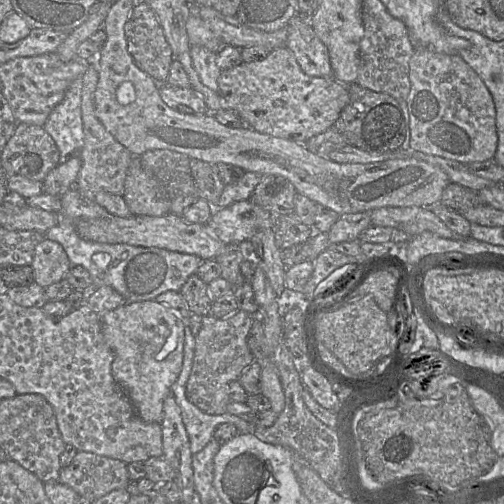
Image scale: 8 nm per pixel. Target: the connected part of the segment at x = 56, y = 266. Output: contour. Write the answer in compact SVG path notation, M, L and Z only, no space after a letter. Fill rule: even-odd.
M44 239L35 247L31 267L34 282L47 288L63 280L71 264L59 243Z

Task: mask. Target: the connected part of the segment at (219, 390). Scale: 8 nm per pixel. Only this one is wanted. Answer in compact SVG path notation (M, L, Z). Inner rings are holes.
M237 310L225 318L215 318L211 314L202 318L186 385L187 399L202 412L209 415L227 413L227 407L231 403L230 384L238 381L242 372L254 362L254 356L247 345L247 335L254 319L254 315L243 310Z

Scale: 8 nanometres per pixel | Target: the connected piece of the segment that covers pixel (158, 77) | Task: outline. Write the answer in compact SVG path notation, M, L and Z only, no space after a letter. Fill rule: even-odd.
M145 2L133 7L124 34L135 65L159 85L166 83L173 61L172 49L154 11Z

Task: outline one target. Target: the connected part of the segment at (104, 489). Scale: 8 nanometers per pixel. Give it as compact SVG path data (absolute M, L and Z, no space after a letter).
M80 451L69 466L61 469L58 481L90 502L130 484L126 463Z

